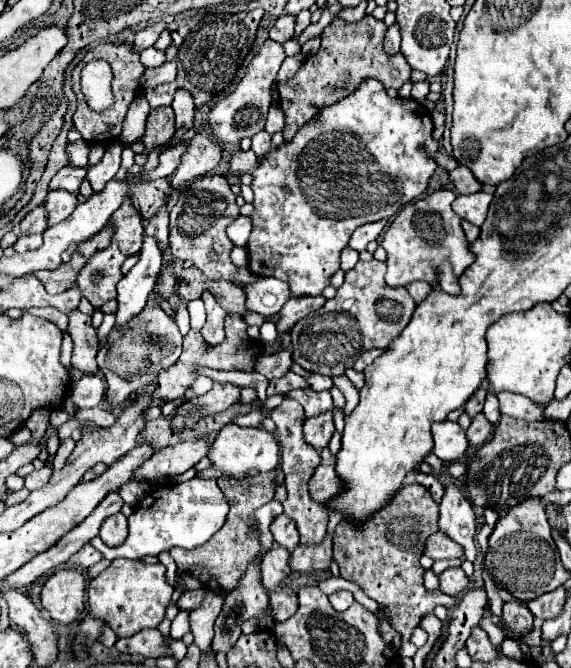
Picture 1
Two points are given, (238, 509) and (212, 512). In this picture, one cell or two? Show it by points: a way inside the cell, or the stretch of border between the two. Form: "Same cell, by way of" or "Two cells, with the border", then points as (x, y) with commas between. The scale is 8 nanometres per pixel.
Two cells, with the border (172, 549), (178, 547), (178, 549), (194, 550), (199, 546), (204, 546), (225, 523), (229, 513), (229, 503), (218, 487), (217, 480)

